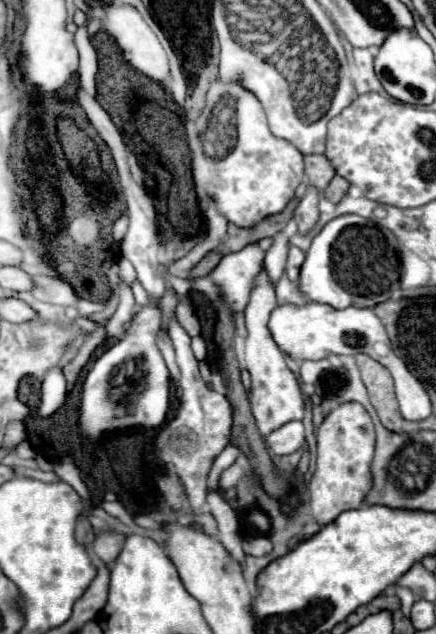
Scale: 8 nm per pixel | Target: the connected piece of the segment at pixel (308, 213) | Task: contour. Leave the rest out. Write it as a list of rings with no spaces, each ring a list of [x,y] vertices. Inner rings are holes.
[[[311,188],[307,190],[307,194],[301,198],[299,206],[295,208],[295,222],[299,226],[299,234],[307,234],[319,218],[319,210],[317,210],[317,202],[319,202],[319,194]]]

